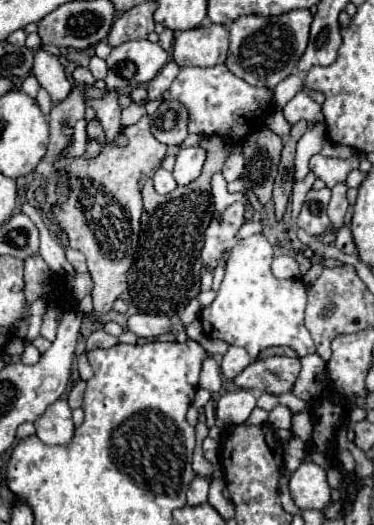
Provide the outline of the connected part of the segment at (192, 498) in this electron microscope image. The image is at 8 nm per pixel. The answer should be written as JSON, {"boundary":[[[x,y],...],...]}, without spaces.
{"boundary":[[[196,477],[188,487],[188,505],[198,507],[208,501],[208,481],[204,477]]]}

